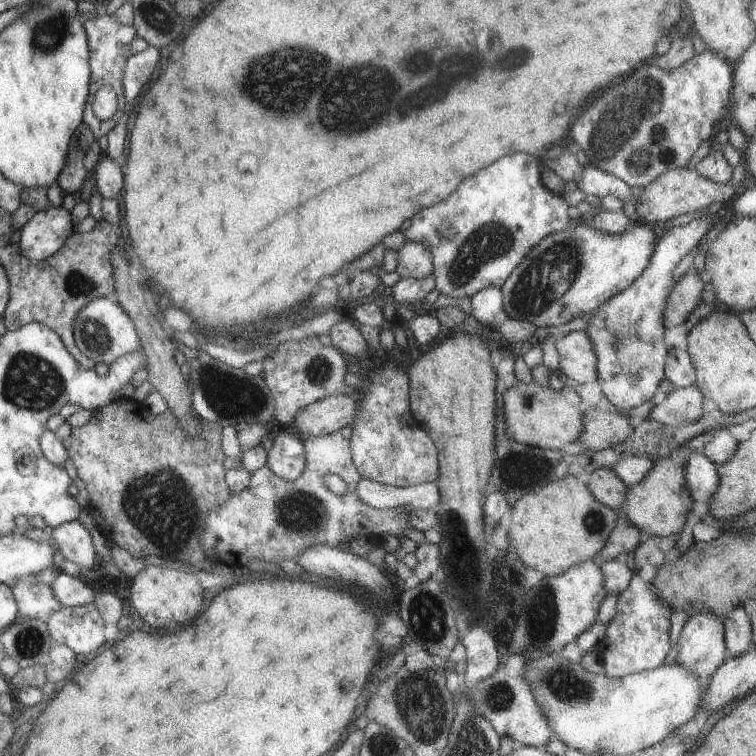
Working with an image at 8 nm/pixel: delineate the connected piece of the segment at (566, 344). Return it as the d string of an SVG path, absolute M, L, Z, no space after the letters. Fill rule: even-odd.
M585 330L559 336L555 347L559 354L560 374L565 380L576 384L596 382L596 351Z

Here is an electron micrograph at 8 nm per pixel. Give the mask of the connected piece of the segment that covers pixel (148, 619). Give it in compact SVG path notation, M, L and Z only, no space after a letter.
M160 565L144 568L132 579L130 604L136 608L142 622L152 630L166 628L168 624L186 624L192 622L204 604L204 589L200 585L196 572L188 569L171 569Z

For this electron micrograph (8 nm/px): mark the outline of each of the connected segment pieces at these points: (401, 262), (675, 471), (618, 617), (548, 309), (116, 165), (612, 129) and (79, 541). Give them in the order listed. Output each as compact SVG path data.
M408 241L396 252L391 252L387 267L395 270L402 278L421 279L434 273L435 265L426 247Z
M683 447L675 454L656 462L638 484L629 486L626 500L616 510L618 516L622 515L638 527L645 538L670 537L678 534L696 504L685 484L685 467L690 456L691 450Z
M637 571L618 596L615 617L610 621L604 638L594 647L604 664L603 673L609 677L621 677L659 667L671 649L669 628L673 610L655 595L651 583L645 582Z
M600 208L595 211L594 217L592 218L592 226L586 226L582 222L576 226L576 224L573 224L572 222L563 231L556 231L551 235L545 236L536 246L534 246L534 248L530 249L530 252L524 256L522 262L514 268L501 286L503 294L503 310L506 312L508 317L534 323L537 327L566 324L566 322L570 322L570 320L574 318L590 316L590 314L593 313L601 304L604 304L609 298L616 296L625 288L628 288L634 280L642 274L645 267L649 265L651 254L654 252L655 244L658 239L654 235L653 224L638 220L630 220L627 214L623 211L623 208L617 211L609 211Z
M104 158L94 167L94 180L96 180L96 193L104 200L118 200L123 192L122 162L113 158Z
M705 50L676 70L662 70L646 62L620 86L606 90L586 108L570 128L570 136L588 157L588 167L607 172L630 186L645 187L663 172L687 167L702 142L713 135L713 124L728 115L734 65L722 55Z
M66 521L53 528L51 535L65 560L76 563L80 568L98 565L98 555L92 545L88 529L80 521Z

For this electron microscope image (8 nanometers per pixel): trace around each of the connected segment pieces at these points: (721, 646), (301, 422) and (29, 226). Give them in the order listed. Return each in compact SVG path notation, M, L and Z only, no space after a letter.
M693 612L678 639L677 662L708 681L724 664L725 647L721 619L712 612Z
M330 395L329 397L317 400L316 402L310 403L308 406L301 408L296 413L294 422L290 427L295 426L300 432L302 432L302 434L309 434L316 437L329 435L348 426L348 424L352 425L358 407L359 402L357 395Z
M50 204L22 226L15 246L16 257L34 262L47 259L62 248L75 227L70 211Z

